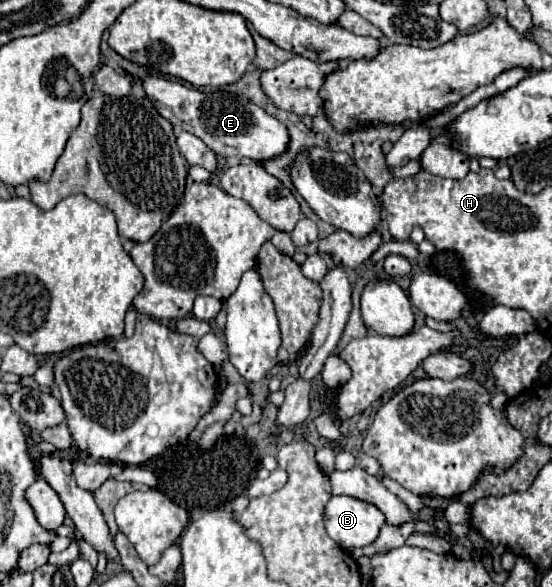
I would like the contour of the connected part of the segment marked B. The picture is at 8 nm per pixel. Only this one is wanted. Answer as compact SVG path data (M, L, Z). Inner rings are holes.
M331 497L325 507L325 527L329 537L351 551L373 543L379 529L385 523L385 515L371 503L353 497Z

